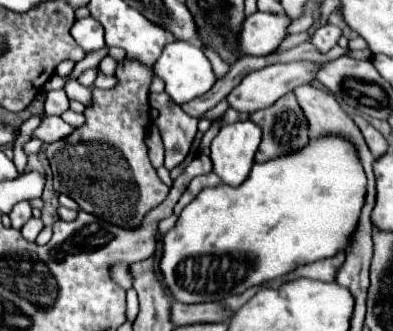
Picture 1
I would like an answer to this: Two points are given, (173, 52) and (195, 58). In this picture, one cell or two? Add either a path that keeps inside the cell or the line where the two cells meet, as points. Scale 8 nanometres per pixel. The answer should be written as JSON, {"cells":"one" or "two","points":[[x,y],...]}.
{"cells":"one","points":[[184,53]]}

